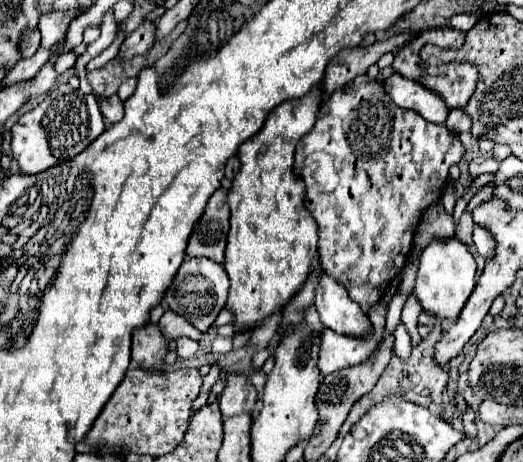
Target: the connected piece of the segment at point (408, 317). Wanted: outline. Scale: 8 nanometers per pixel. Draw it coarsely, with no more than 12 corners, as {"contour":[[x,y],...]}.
{"contour":[[411,295],[403,307],[403,325],[417,347],[417,317],[421,309],[417,297]]}

